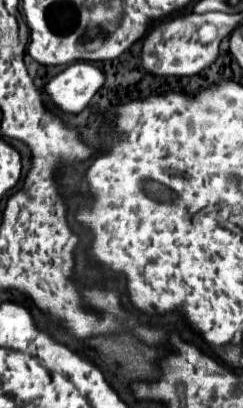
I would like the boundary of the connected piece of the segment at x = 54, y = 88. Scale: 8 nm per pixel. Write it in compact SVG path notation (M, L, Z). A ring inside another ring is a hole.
M74 62L46 84L46 92L56 108L78 114L90 104L104 82L104 72L92 62Z

